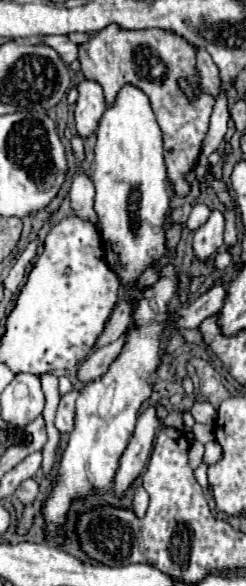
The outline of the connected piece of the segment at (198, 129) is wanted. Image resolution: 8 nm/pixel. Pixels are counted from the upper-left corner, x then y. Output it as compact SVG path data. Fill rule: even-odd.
M110 24L108 28L104 28L104 32L98 32L92 36L92 40L88 44L80 46L80 64L82 64L82 74L88 80L94 80L102 86L104 96L106 96L106 104L112 106L118 92L126 86L132 84L136 88L140 88L152 104L156 122L162 128L162 136L164 136L164 158L166 158L166 166L168 166L168 180L176 192L176 196L184 198L190 194L190 184L186 180L186 176L196 168L198 158L200 158L200 148L202 148L202 140L208 132L208 120L212 114L212 106L214 106L214 96L206 94L200 88L200 74L196 70L196 48L192 44L188 44L182 36L170 32L170 30L160 30L160 28L152 28L152 30L120 30L114 24ZM186 78L192 86L192 96L188 96L182 88L180 88L180 80Z

